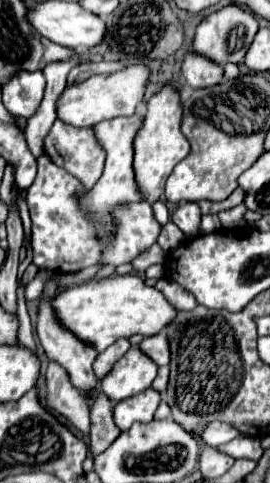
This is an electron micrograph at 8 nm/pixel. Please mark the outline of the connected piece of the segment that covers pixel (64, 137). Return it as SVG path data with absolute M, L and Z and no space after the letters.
M57 119L48 133L50 136L55 138L50 141L53 151L47 151L44 142L45 153L91 189L101 177L105 163L105 151L101 151L101 145L93 135L93 127L79 129Z

